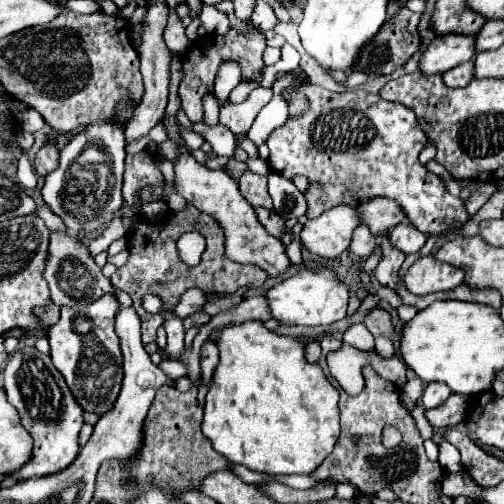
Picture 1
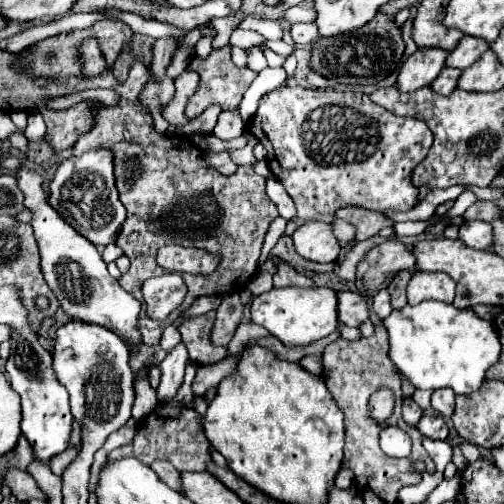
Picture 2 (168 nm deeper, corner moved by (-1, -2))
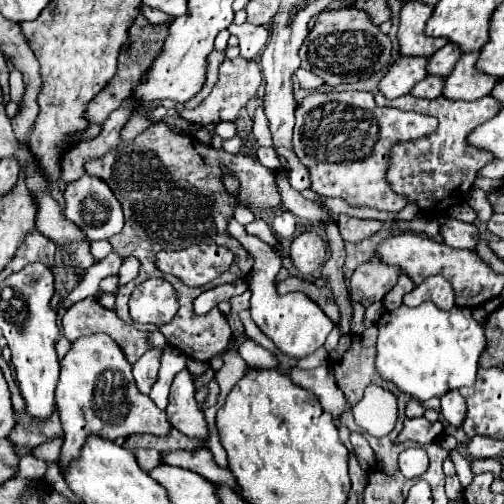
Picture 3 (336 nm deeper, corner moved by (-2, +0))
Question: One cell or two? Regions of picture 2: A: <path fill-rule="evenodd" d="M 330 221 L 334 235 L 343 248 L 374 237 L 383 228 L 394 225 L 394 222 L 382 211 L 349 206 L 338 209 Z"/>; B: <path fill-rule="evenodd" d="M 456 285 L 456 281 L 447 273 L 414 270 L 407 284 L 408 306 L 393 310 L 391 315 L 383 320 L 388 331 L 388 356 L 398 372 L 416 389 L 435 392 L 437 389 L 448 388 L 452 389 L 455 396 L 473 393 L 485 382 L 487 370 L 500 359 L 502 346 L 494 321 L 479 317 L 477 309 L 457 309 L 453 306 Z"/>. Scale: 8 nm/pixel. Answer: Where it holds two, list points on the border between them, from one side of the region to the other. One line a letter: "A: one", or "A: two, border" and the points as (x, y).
A: two, border (335, 216), (348, 222), (355, 229), (355, 238), (357, 240)
B: two, border (451, 303), (427, 299), (408, 306)

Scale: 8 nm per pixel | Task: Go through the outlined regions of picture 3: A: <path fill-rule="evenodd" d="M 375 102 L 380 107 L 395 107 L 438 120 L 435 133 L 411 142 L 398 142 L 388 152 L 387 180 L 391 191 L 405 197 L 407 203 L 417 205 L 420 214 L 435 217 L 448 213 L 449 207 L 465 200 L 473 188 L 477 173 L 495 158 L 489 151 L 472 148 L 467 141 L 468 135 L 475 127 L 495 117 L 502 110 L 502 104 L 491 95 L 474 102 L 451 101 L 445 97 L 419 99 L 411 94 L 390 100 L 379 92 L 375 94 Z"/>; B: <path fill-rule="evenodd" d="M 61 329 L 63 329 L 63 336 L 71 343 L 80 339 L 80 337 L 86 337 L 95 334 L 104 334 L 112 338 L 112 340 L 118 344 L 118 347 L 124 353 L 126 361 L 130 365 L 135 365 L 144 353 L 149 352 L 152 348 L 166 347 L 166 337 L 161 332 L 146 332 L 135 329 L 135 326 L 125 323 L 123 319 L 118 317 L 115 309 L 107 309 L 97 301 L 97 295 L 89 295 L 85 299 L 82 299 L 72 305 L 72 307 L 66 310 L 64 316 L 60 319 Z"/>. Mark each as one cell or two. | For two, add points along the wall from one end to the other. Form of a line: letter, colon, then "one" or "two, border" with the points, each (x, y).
A: one
B: one

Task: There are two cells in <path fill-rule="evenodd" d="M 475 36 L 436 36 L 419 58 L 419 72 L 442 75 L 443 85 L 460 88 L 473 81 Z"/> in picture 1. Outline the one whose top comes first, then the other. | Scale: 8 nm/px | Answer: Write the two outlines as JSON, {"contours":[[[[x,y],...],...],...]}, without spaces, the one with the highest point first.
{"contours":[[[[448,34],[436,36],[419,58],[419,72],[442,75],[462,62],[475,59],[475,36]]],[[[473,60],[462,62],[442,74],[443,85],[451,88],[460,88],[473,81],[474,62]]]]}

